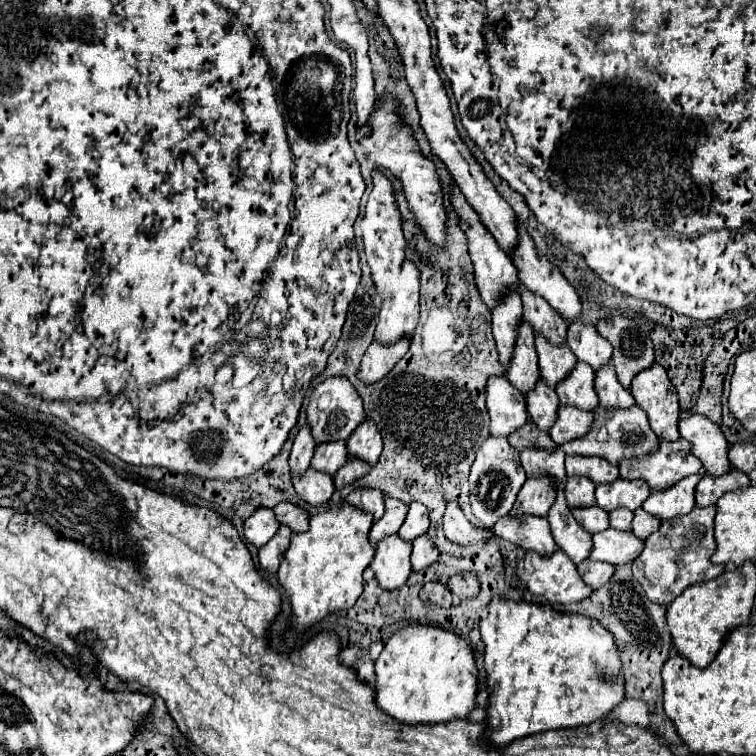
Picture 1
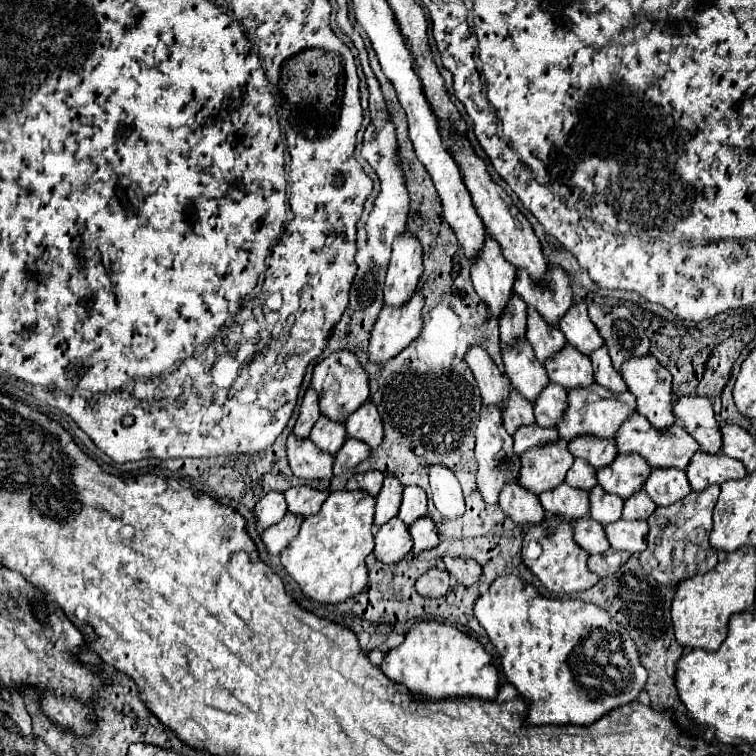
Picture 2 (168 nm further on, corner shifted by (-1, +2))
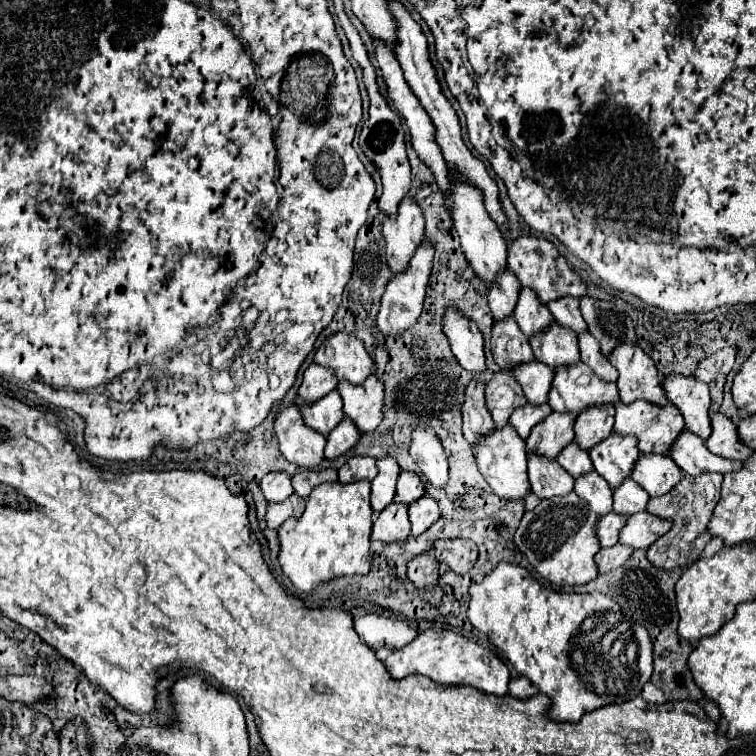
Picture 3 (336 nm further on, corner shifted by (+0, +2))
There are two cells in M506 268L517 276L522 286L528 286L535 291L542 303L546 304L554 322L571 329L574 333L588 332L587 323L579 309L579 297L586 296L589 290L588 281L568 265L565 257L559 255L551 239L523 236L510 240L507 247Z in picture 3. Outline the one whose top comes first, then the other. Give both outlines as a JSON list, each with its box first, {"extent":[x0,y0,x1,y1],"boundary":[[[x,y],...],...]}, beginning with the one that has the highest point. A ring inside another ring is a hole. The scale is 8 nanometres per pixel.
[{"extent":[506,236,589,304],"boundary":[[[523,236],[510,240],[506,268],[517,276],[522,286],[533,289],[543,304],[564,296],[586,296],[589,290],[585,277],[580,276],[568,265],[565,257],[559,255],[555,244],[547,237]]]},{"extent":[546,296,588,333],"boundary":[[[564,296],[554,301],[546,302],[548,312],[553,316],[554,322],[559,323],[574,333],[588,332],[587,323],[579,309],[579,297]]]}]

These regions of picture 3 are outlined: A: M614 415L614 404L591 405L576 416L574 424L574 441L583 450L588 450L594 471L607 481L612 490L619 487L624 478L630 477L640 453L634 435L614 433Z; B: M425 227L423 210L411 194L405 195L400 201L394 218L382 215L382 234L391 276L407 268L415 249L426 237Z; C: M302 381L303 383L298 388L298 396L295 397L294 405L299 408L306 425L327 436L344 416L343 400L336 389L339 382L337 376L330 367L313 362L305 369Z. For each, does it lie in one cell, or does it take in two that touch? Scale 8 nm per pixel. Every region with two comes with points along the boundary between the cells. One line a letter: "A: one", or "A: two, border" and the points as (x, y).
A: two, border (613, 432), (595, 443), (588, 450)
B: one
C: two, border (335, 389), (333, 388), (313, 401), (306, 401), (298, 396)

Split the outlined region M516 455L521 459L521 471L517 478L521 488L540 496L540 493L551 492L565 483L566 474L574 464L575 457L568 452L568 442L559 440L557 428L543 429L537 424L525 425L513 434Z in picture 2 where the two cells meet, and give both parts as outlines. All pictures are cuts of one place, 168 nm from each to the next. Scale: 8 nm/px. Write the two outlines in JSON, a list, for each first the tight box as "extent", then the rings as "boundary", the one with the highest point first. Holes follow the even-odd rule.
[{"extent":[513,424,559,456],"boundary":[[[537,424],[525,425],[519,432],[513,434],[513,438],[513,449],[518,456],[532,448],[546,447],[559,442],[557,428],[543,429]]]},{"extent":[519,440,575,496],"boundary":[[[559,440],[557,444],[532,448],[522,453],[520,459],[519,485],[533,496],[540,496],[565,483],[575,457],[568,452],[568,442]]]}]

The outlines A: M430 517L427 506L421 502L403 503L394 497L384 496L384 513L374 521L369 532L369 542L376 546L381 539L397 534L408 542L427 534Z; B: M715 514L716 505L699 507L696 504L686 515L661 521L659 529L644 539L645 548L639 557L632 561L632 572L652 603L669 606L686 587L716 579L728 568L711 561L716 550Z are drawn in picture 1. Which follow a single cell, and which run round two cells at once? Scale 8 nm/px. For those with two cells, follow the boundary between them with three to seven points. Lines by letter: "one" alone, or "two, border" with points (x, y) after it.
A: two, border (408, 504), (404, 520), (399, 526), (397, 533)
B: one

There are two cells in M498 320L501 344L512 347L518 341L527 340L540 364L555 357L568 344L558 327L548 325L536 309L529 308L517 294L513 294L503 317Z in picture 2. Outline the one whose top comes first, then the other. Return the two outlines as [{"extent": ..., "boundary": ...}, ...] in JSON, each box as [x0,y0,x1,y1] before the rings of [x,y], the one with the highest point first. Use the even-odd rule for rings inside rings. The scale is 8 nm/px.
[{"extent":[499,294,529,347],"boundary":[[[513,294],[503,317],[499,320],[499,337],[501,344],[512,347],[518,341],[525,340],[529,306],[517,294]]]},{"extent":[525,308,568,364],"boundary":[[[528,308],[527,333],[525,340],[534,350],[536,360],[545,364],[548,359],[560,353],[568,340],[562,331],[557,327],[548,325],[544,318],[536,312],[536,309]]]}]

